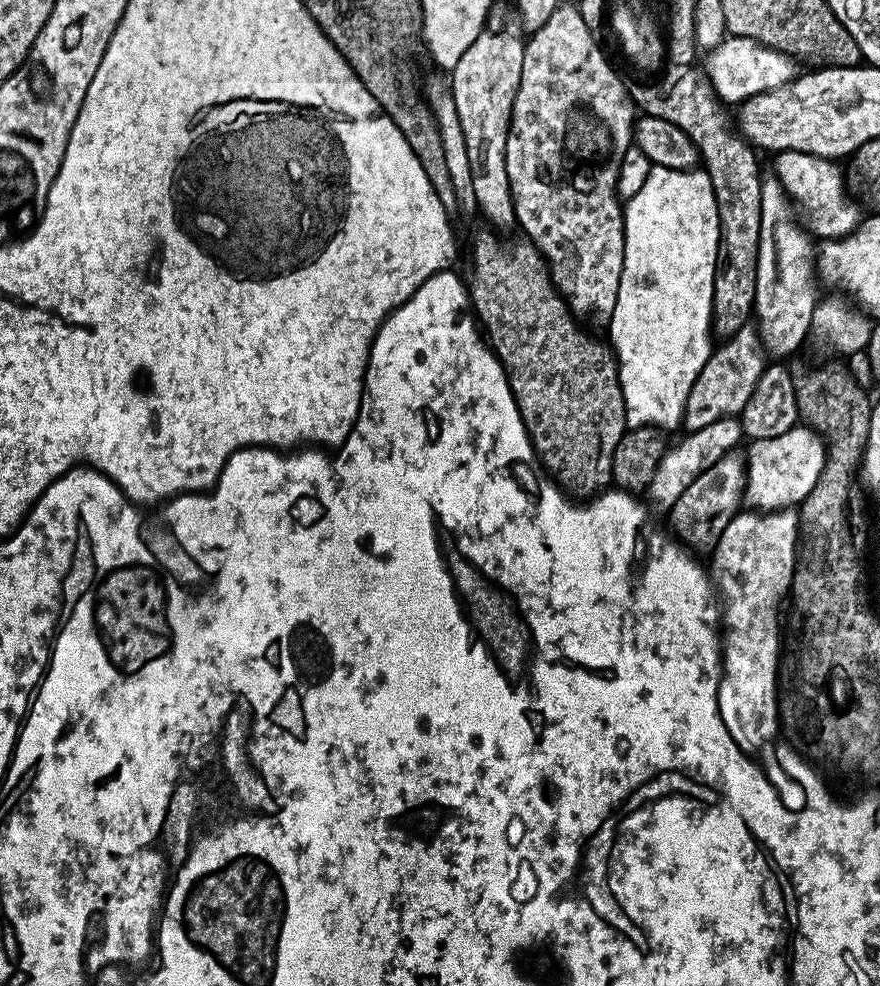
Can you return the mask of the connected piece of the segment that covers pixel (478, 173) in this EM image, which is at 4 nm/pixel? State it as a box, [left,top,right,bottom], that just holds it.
[450,22,525,230]

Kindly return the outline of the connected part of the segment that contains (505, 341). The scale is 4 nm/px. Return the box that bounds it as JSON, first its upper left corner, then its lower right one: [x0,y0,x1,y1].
[466,231,628,498]

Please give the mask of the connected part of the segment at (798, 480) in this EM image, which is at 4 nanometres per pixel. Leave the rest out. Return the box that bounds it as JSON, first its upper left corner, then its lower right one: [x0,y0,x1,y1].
[743,426,826,512]

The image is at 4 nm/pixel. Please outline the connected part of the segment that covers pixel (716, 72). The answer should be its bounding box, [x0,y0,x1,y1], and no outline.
[706,35,797,106]

